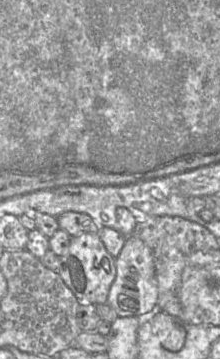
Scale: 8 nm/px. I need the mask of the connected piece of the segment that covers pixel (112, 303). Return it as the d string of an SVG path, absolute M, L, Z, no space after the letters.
M129 235L115 258L116 276L110 287L107 304L119 317L146 318L157 309L158 286L151 250L139 238Z

